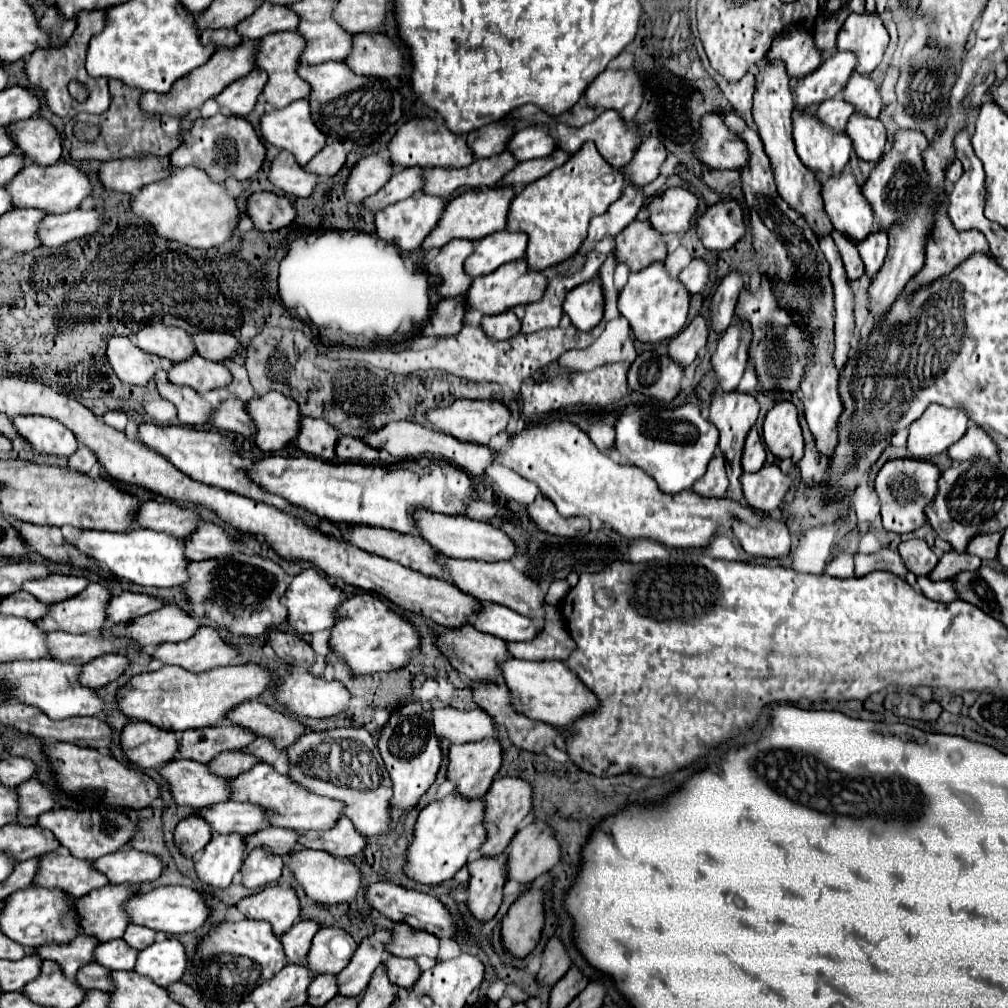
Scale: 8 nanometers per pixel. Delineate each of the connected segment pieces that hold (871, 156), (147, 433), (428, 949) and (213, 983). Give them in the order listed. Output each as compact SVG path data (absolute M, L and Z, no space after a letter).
M853 113L845 131L851 137L853 149L861 159L871 163L881 159L887 145L887 131L879 119L871 119L863 113Z
M141 423L139 425L139 437L141 437L141 441L147 447L159 451L179 471L183 471L185 475L189 475L195 481L207 483L207 485L213 485L213 487L219 487L219 489L225 489L225 491L231 491L231 493L237 493L237 495L243 495L243 497L249 497L253 501L261 501L261 503L273 505L279 511L285 511L285 513L301 517L309 527L317 529L319 533L323 533L327 537L339 537L339 539L343 539L343 529L345 527L341 523L327 521L327 519L319 519L319 521L309 519L305 509L301 509L297 505L291 505L283 497L265 491L261 485L257 485L255 481L251 481L247 477L247 471L243 471L243 467L235 467L233 459L237 455L237 447L235 447L235 443L229 437L225 437L225 435L221 435L217 431L197 431L197 429L183 427L183 425L177 425L177 427L159 427L159 425L153 425L153 423Z
M373 913L371 915L375 929L377 927L389 927L393 929L393 941L387 947L389 953L397 955L397 957L421 957L427 955L431 959L437 959L439 955L439 939L427 931L417 931L405 923L393 923L391 919L383 917L381 913Z
M229 921L221 923L203 937L187 973L183 975L183 983L203 993L207 1003L241 1003L243 997L247 997L263 981L271 979L287 963L281 937L273 933L273 927L267 921Z

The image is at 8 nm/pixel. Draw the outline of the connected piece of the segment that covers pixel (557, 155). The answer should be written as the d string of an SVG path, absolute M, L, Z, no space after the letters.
M555 149L555 153L551 153L549 157L543 159L531 159L531 161L523 161L517 165L515 173L509 173L503 181L499 181L499 185L509 183L509 185L527 185L533 183L541 177L545 177L547 173L551 173L553 169L561 167L571 155L563 149Z

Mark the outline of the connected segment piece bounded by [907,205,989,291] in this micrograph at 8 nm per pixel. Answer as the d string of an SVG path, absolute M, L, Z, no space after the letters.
M941 205L939 221L935 221L935 233L931 233L931 241L927 241L925 267L907 285L907 291L915 289L915 285L923 285L925 281L935 281L935 277L949 273L955 265L963 263L963 259L967 259L975 251L983 251L989 255L983 233L951 229L951 221L947 221L947 213L943 213Z

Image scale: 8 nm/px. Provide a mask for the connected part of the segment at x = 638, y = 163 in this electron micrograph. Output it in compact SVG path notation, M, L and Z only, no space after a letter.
M645 139L635 151L631 165L627 165L627 171L631 173L631 183L643 187L655 181L665 159L667 159L665 145L659 139Z

